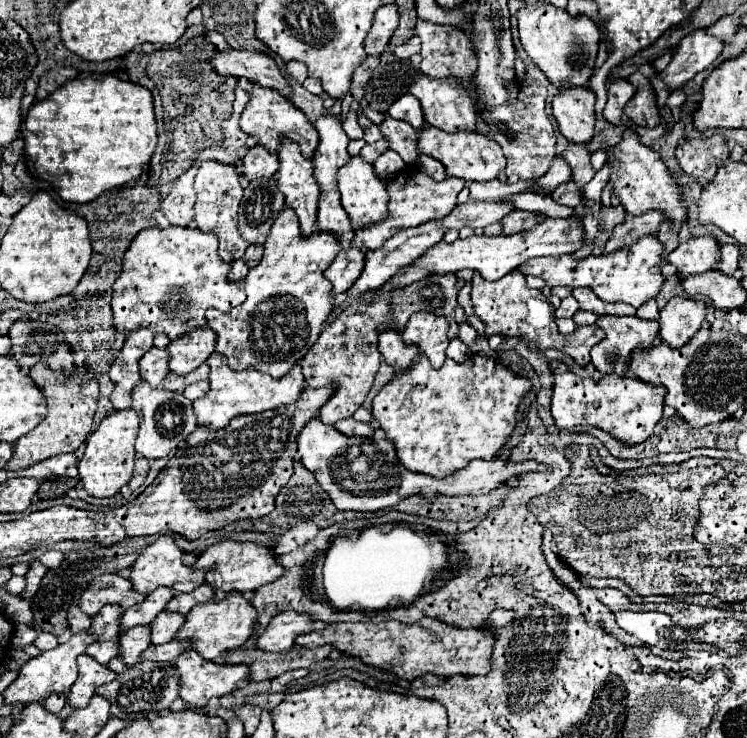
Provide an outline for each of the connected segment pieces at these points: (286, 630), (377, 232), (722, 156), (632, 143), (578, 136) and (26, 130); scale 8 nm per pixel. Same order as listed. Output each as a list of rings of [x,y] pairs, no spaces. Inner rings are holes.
[[[281,612],[277,614],[267,630],[259,636],[257,648],[267,652],[285,652],[295,646],[295,638],[299,634],[311,632],[315,626],[315,620],[309,614],[303,612]]]
[[[415,164],[407,166],[401,170],[395,178],[387,182],[387,192],[389,192],[389,216],[381,222],[367,224],[359,230],[355,230],[355,236],[351,240],[351,246],[355,248],[367,248],[367,250],[377,250],[381,248],[391,236],[395,236],[403,228],[413,228],[419,224],[425,224],[429,220],[439,220],[445,218],[457,204],[457,194],[463,190],[465,180],[461,178],[445,178],[441,182],[429,178],[425,172],[421,172]]]
[[[715,134],[709,138],[685,140],[681,146],[677,146],[675,156],[687,176],[693,180],[709,180],[713,174],[717,174],[719,162],[729,158],[729,148],[725,138]]]
[[[627,128],[621,136],[621,140],[615,146],[605,144],[605,154],[607,154],[607,164],[611,168],[611,178],[609,184],[613,184],[613,196],[619,198],[621,206],[629,214],[641,214],[647,210],[661,210],[665,212],[677,230],[681,228],[681,222],[687,220],[687,210],[685,202],[681,198],[681,192],[675,184],[675,180],[669,176],[665,164],[661,162],[659,154],[645,144],[639,142],[639,134],[631,128]]]
[[[587,86],[561,88],[551,108],[559,124],[559,132],[569,142],[591,142],[595,136],[595,94]]]
[[[111,74],[101,78],[75,78],[49,94],[45,100],[31,106],[21,134],[25,140],[25,154],[33,160],[35,172],[47,180],[63,200],[85,204],[95,200],[105,190],[125,186],[149,164],[149,158],[157,146],[153,98],[145,86],[119,80]]]

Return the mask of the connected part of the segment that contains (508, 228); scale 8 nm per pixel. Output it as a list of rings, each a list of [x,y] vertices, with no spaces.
[[[513,208],[503,220],[499,222],[503,226],[503,234],[515,234],[523,230],[531,230],[535,224],[543,222],[547,216],[543,212],[529,212],[529,210],[517,210]]]

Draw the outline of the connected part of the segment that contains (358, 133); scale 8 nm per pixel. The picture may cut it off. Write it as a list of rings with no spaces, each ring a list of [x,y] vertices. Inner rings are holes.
[[[350,111],[342,123],[343,129],[350,140],[361,139],[364,136],[364,132],[357,122],[357,116],[357,113]]]

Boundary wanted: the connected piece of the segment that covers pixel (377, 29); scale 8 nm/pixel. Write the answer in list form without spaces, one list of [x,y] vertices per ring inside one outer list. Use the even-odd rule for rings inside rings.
[[[387,4],[387,6],[377,8],[375,18],[373,18],[373,26],[365,38],[365,52],[369,56],[379,56],[385,50],[385,46],[389,44],[389,38],[393,36],[397,26],[399,26],[399,16],[397,16],[395,4]]]

